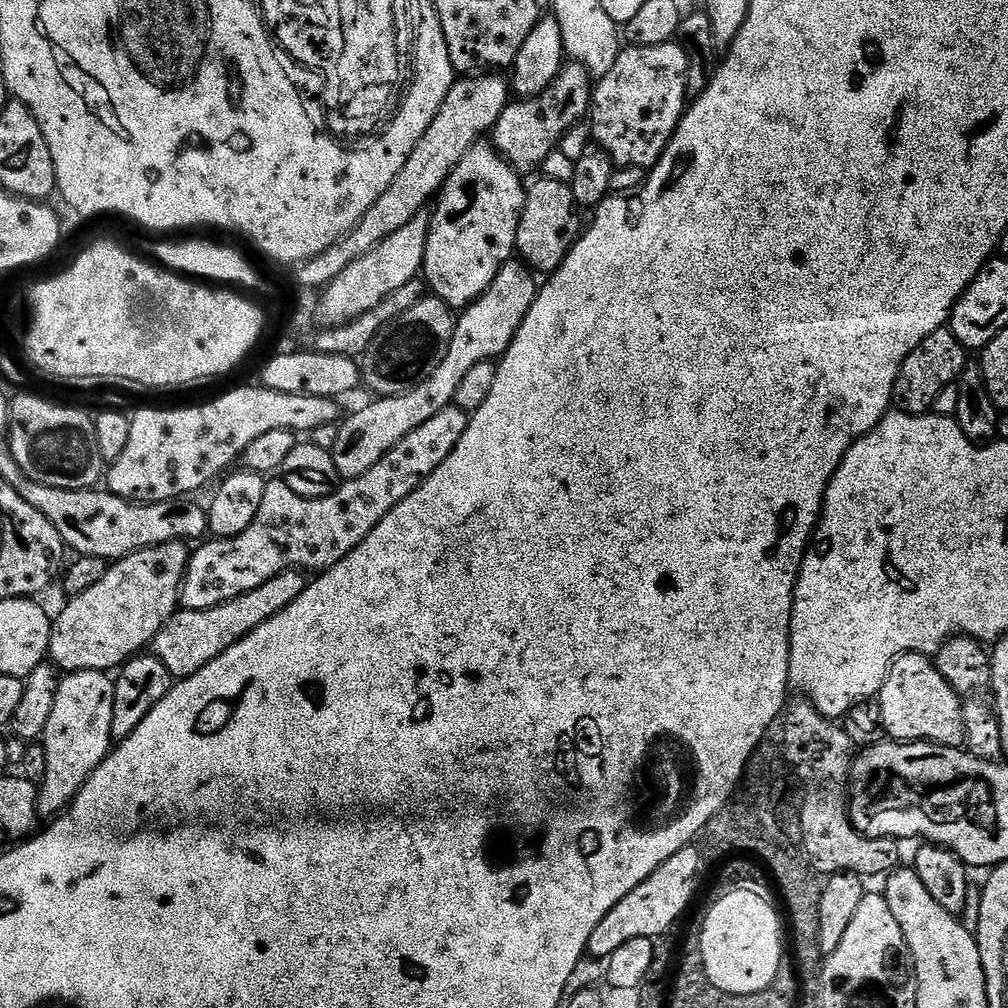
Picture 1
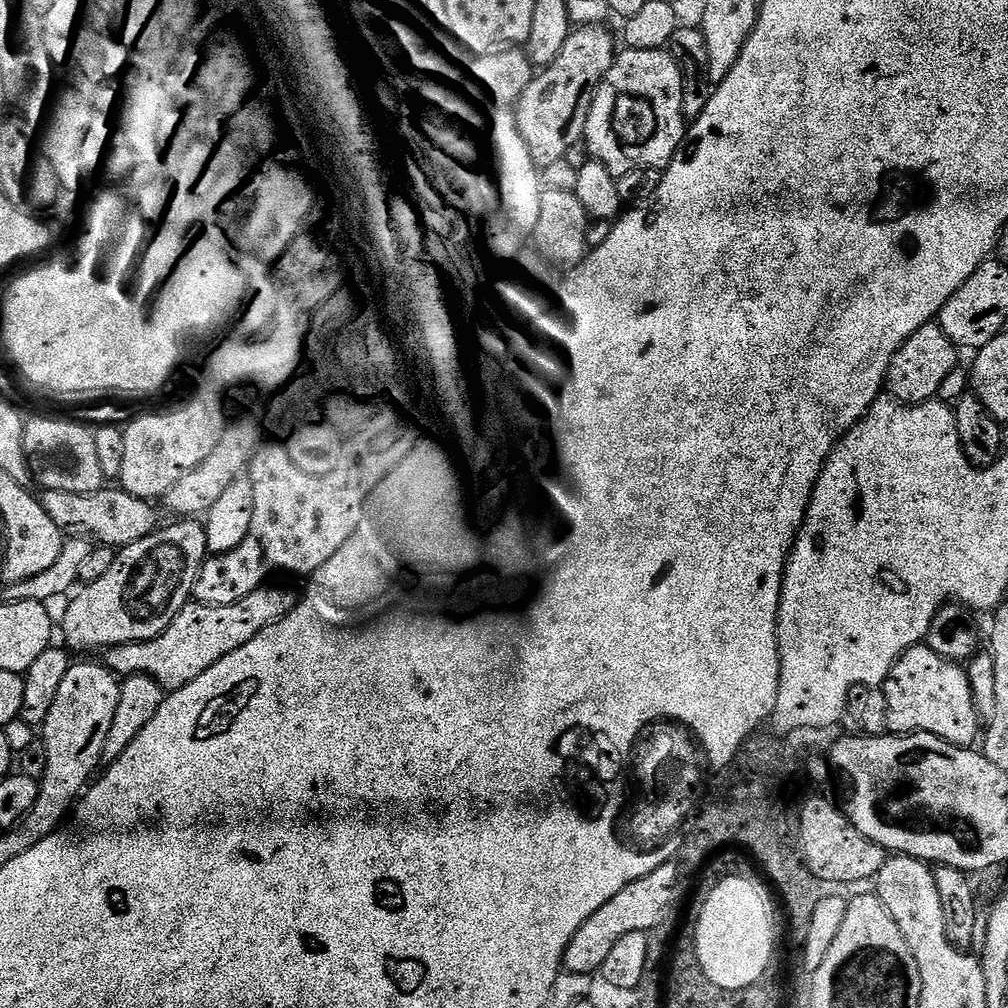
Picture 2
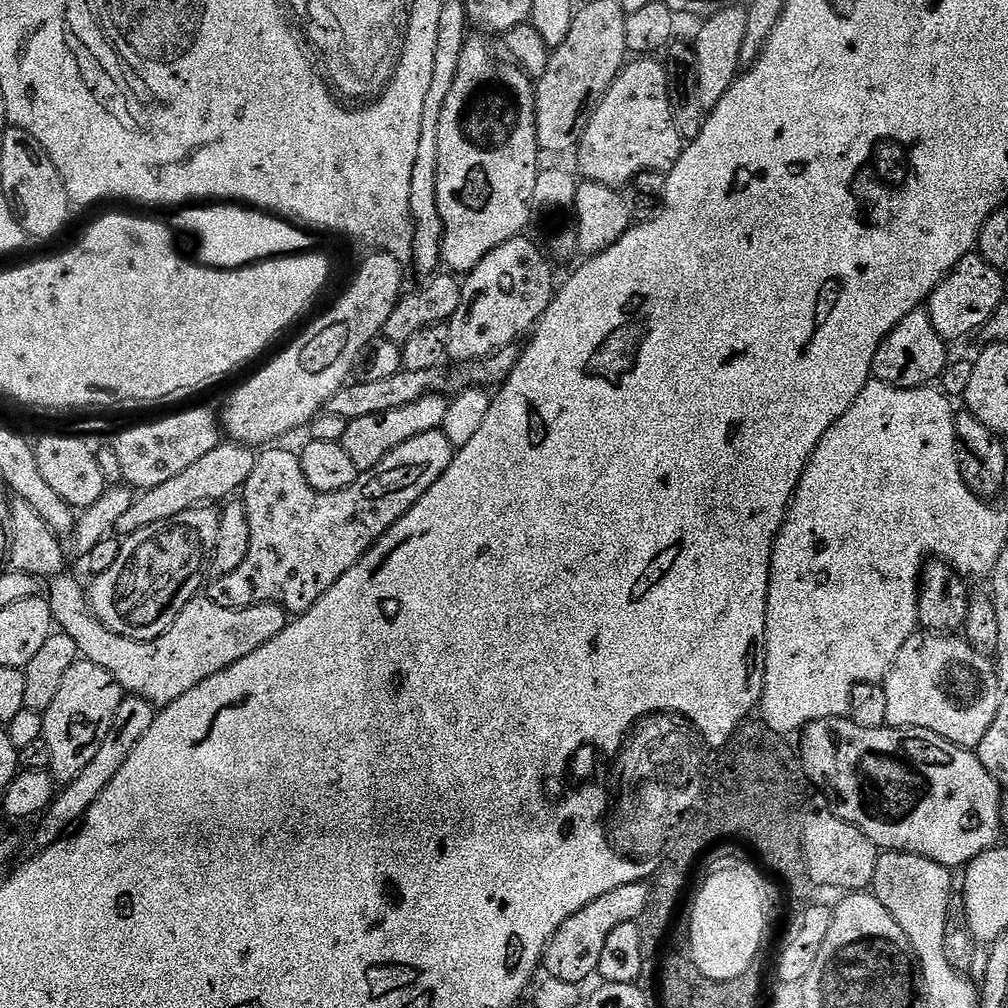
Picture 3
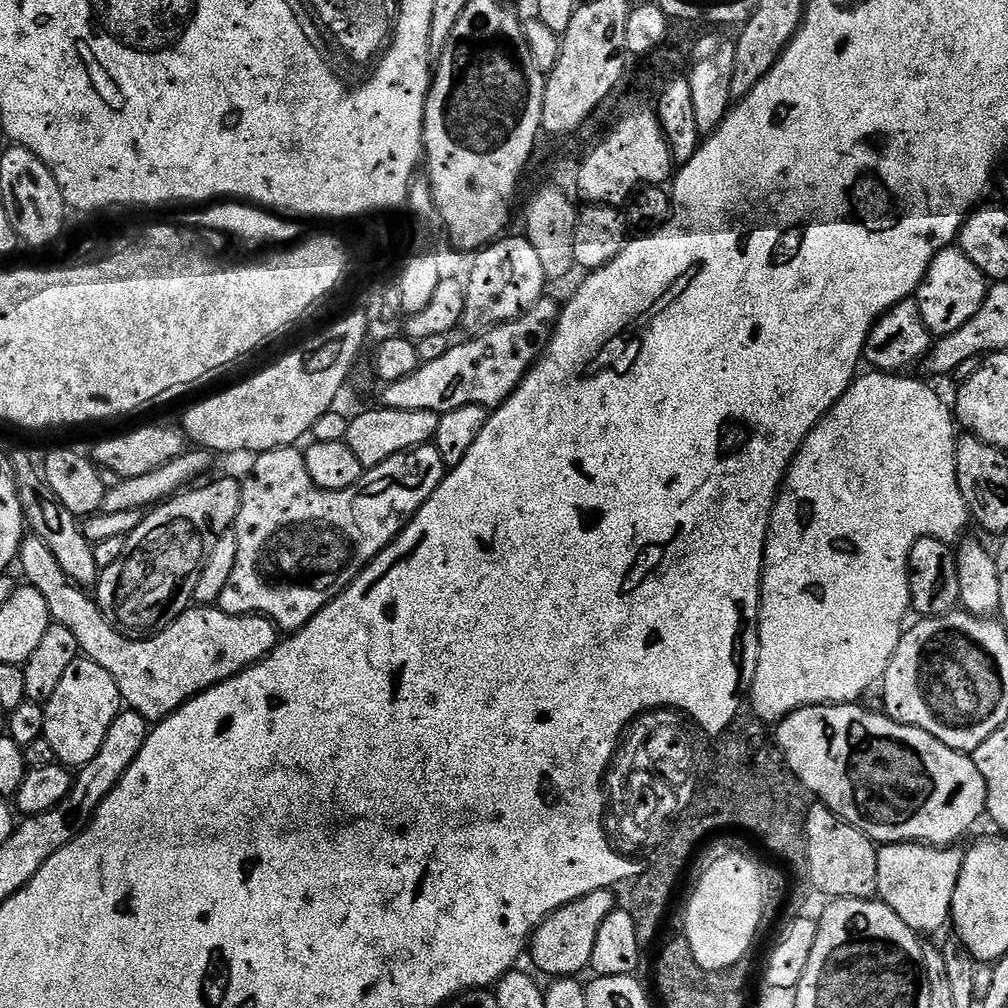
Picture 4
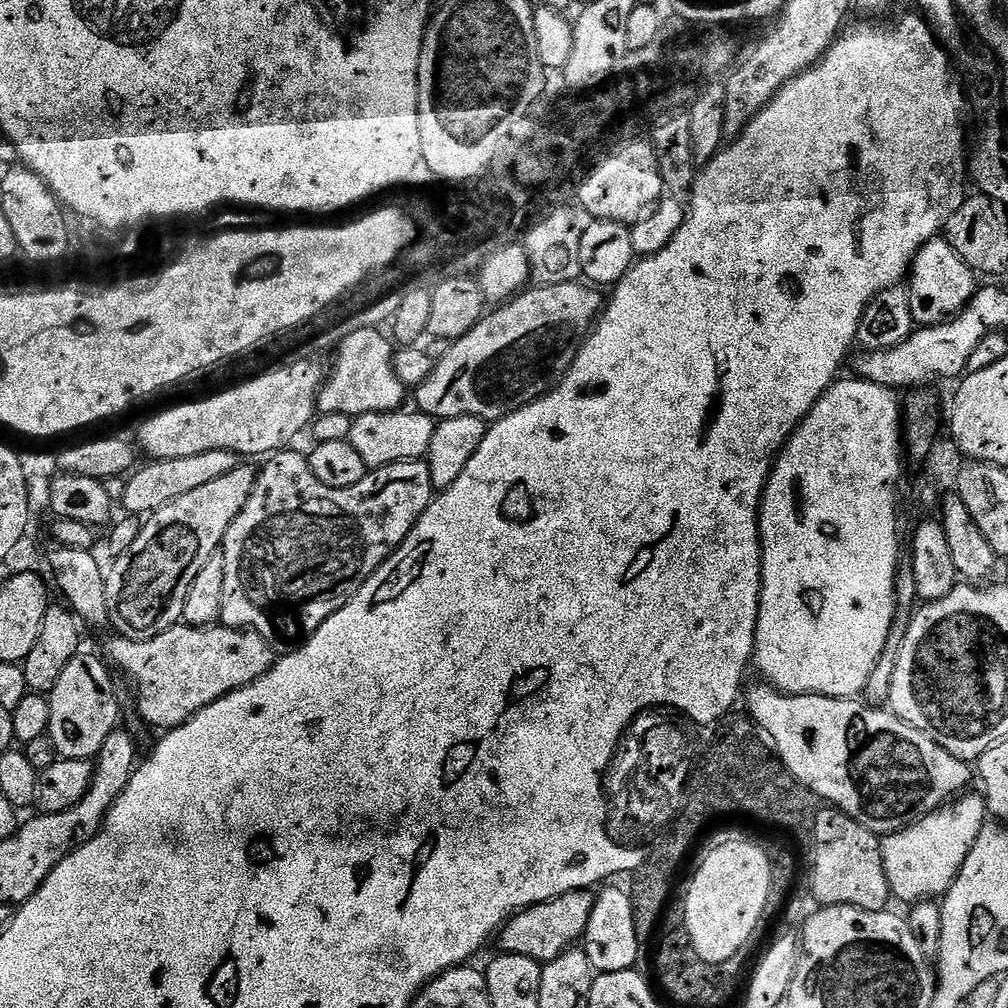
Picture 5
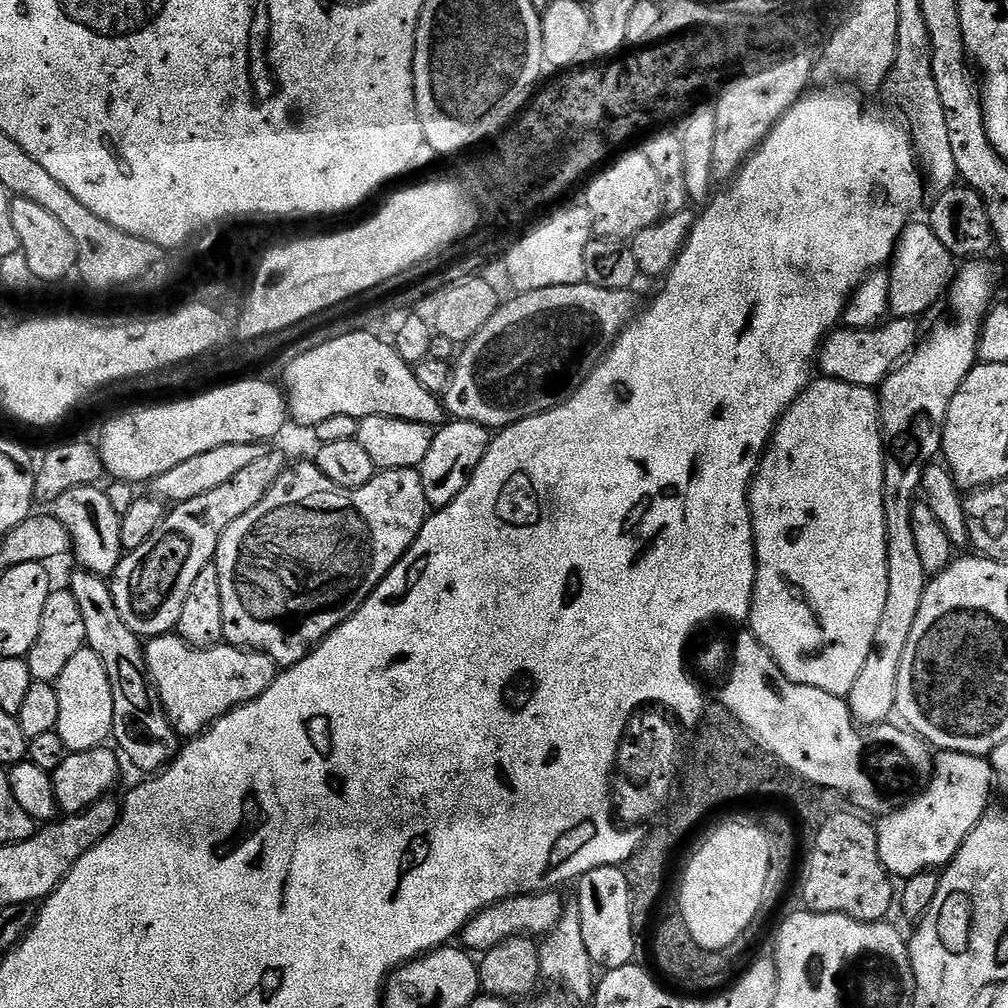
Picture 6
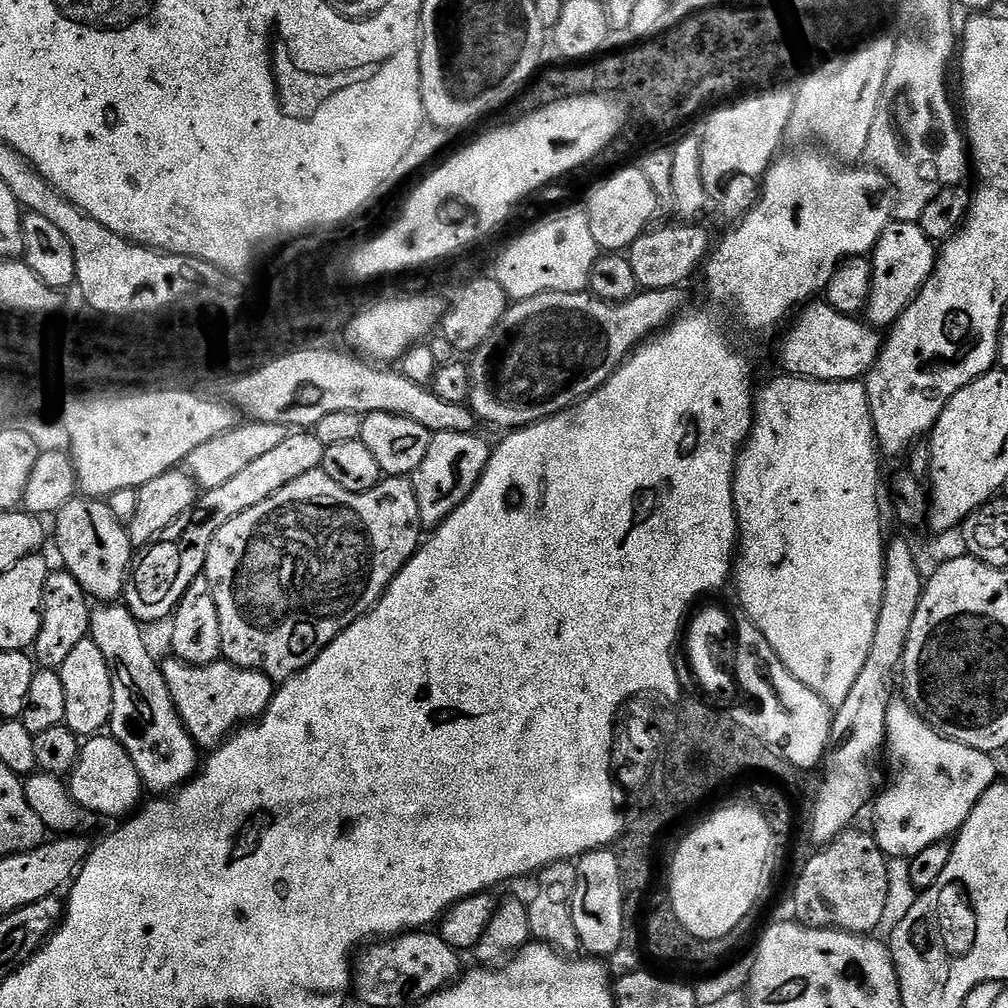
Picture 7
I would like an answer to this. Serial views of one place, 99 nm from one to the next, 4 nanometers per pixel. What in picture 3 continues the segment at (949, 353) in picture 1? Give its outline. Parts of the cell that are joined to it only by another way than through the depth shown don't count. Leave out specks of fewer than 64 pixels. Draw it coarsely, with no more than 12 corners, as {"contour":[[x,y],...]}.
{"contour":[[927,311],[911,312],[874,354],[873,377],[927,388],[950,362]]}

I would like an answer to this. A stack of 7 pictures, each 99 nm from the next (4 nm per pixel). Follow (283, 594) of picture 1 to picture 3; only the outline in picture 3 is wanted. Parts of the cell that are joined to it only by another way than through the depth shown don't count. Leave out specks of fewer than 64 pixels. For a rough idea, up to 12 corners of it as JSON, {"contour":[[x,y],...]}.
{"contour":[[74,577],[50,584],[55,627],[157,709],[242,662],[290,622],[280,604],[193,595],[158,638],[92,615]]}

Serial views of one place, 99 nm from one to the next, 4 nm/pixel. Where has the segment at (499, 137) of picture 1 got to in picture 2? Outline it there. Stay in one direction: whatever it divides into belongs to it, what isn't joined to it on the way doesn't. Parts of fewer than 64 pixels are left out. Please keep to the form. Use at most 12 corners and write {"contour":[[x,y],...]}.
{"contour":[[606,29],[572,30],[514,105],[537,169],[584,139],[618,55]]}

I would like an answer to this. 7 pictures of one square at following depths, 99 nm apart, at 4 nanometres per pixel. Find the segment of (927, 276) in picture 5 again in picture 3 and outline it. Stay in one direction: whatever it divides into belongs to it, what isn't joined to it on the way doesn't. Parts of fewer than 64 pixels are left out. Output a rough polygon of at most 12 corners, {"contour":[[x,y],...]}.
{"contour":[[959,260],[926,301],[946,342],[979,333],[1005,303],[1005,273]]}

